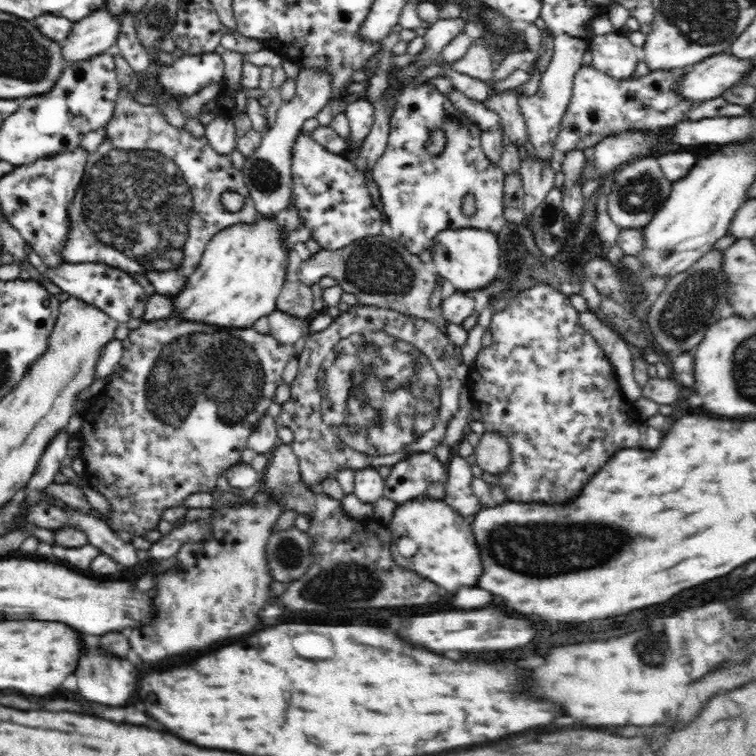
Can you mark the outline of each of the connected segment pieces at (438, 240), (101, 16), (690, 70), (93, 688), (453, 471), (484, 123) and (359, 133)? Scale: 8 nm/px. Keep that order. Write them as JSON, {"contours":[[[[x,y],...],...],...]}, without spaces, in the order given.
{"contours":[[[[456,228],[438,232],[428,244],[431,251],[431,268],[449,280],[458,291],[485,288],[496,279],[500,268],[498,234],[477,228]]],[[[102,7],[73,23],[72,30],[61,43],[64,62],[75,63],[105,53],[120,34],[121,21]]],[[[728,51],[719,52],[688,67],[676,89],[697,106],[722,96],[724,91],[742,81],[754,64],[754,59],[740,59]]],[[[84,646],[74,676],[78,684],[78,694],[90,702],[98,702],[106,706],[124,706],[134,698],[136,692],[138,674],[134,664],[130,664],[126,658],[106,654],[98,646]]],[[[450,456],[446,464],[448,478],[445,482],[445,496],[443,498],[454,511],[460,513],[463,517],[465,516],[474,516],[482,508],[482,504],[478,500],[478,497],[474,495],[472,487],[470,487],[470,482],[472,482],[472,467],[464,459],[464,457]]],[[[455,87],[446,96],[468,116],[473,124],[478,125],[482,131],[498,130],[502,125],[501,117],[496,112],[491,112],[484,103],[468,98]]],[[[366,98],[357,99],[348,103],[345,115],[350,127],[349,146],[359,148],[371,131],[375,108]]]]}

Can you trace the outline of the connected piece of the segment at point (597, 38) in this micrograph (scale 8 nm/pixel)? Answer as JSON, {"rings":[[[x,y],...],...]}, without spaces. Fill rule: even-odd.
{"rings":[[[620,32],[594,35],[589,42],[591,65],[616,79],[632,76],[636,64],[644,59],[643,47],[635,46]]]}

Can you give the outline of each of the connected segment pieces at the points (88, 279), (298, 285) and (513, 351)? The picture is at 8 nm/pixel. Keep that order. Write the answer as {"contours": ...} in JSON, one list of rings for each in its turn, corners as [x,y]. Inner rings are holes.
{"contours":[[[[64,261],[53,267],[46,267],[43,276],[50,280],[60,290],[84,300],[88,304],[99,308],[108,317],[112,317],[119,324],[126,324],[131,318],[139,318],[145,314],[147,295],[134,275],[107,264],[100,263],[69,263]]],[[[286,281],[276,301],[276,309],[288,315],[309,319],[312,316],[312,290],[301,281]]],[[[538,283],[536,286],[529,289],[518,291],[506,300],[505,307],[496,312],[490,320],[489,331],[492,333],[492,345],[488,348],[483,348],[476,359],[469,367],[469,374],[465,384],[466,389],[471,394],[474,408],[480,410],[482,414],[482,422],[486,431],[494,431],[502,433],[508,439],[510,446],[510,453],[512,453],[512,462],[510,468],[504,474],[490,474],[483,472],[481,478],[489,485],[498,485],[504,490],[506,500],[514,502],[558,502],[564,504],[560,500],[570,500],[574,496],[580,494],[580,488],[592,478],[592,474],[596,474],[606,462],[608,458],[622,450],[622,448],[636,448],[638,446],[638,426],[640,426],[640,418],[638,418],[637,408],[635,403],[627,400],[620,385],[617,382],[617,377],[614,373],[614,367],[608,360],[606,353],[602,351],[600,344],[594,339],[592,334],[588,333],[586,329],[579,324],[579,313],[572,307],[569,297],[554,289],[551,285],[546,283]]]]}

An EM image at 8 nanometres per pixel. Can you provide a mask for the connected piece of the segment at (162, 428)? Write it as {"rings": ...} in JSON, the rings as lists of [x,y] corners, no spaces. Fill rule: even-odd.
{"rings":[[[178,317],[154,320],[154,322],[143,322],[136,330],[131,330],[128,338],[122,341],[121,344],[123,347],[121,359],[109,376],[109,381],[105,385],[106,390],[103,390],[104,408],[102,408],[102,412],[110,412],[110,414],[96,416],[94,422],[91,421],[90,417],[85,417],[77,436],[81,440],[82,449],[80,456],[85,465],[84,480],[96,492],[105,496],[110,505],[110,512],[104,520],[114,531],[123,529],[133,536],[145,538],[145,533],[148,530],[157,528],[164,510],[174,506],[183,506],[183,500],[192,493],[210,493],[216,489],[218,476],[241,460],[241,452],[247,448],[247,442],[252,434],[252,430],[262,420],[266,410],[268,410],[268,406],[274,402],[276,388],[283,382],[284,369],[291,359],[293,346],[281,344],[269,333],[261,334],[256,332],[253,327],[240,328],[240,330],[218,328],[210,324],[203,324],[202,322],[180,320]]]}

